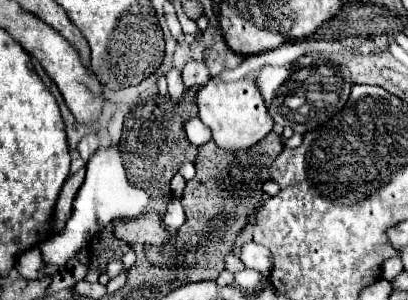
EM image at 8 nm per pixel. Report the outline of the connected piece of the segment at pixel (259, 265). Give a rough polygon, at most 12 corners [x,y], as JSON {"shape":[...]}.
{"shape":[[245,242],[241,262],[267,276],[273,268],[269,248]]}

